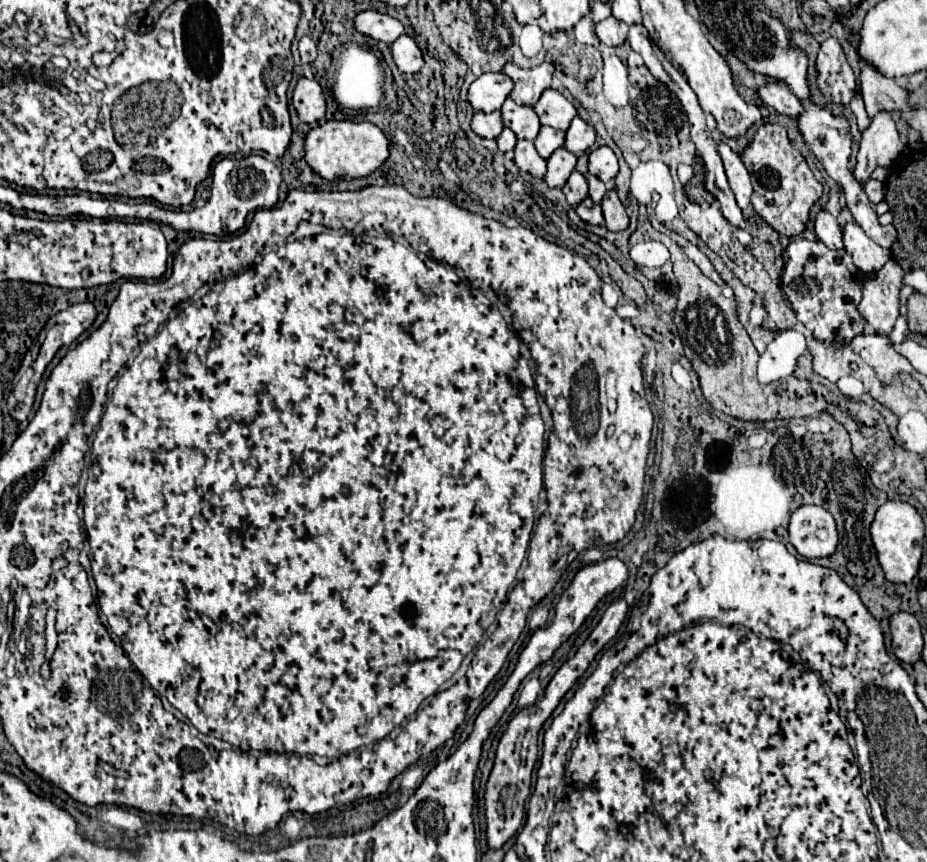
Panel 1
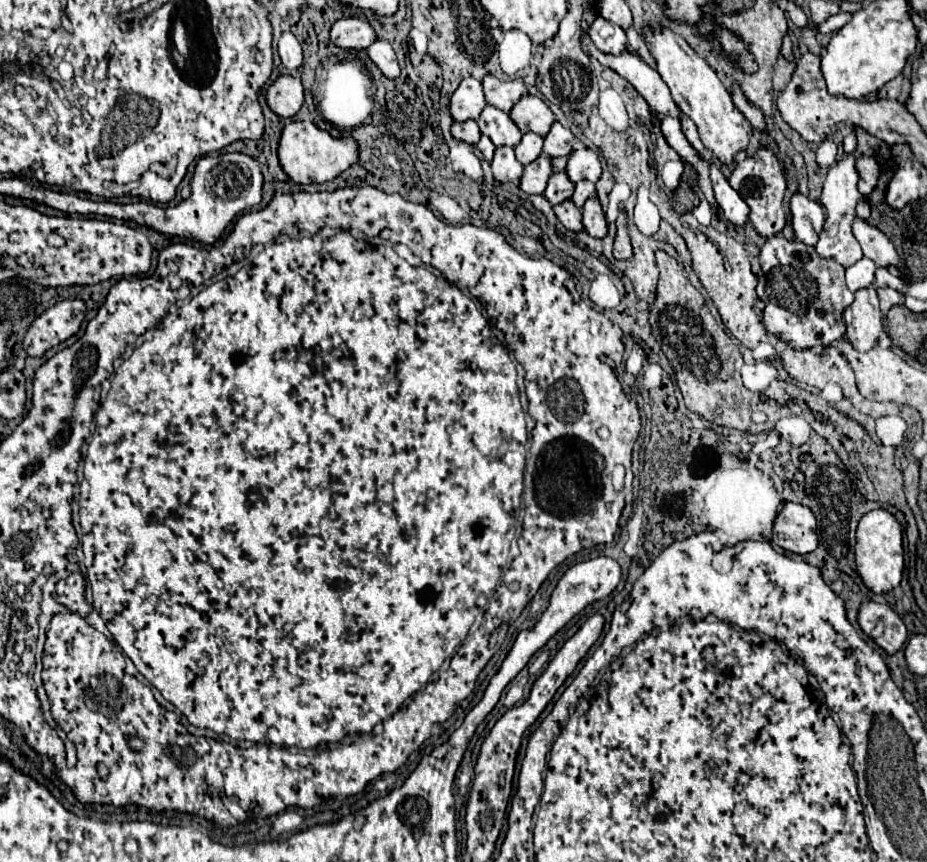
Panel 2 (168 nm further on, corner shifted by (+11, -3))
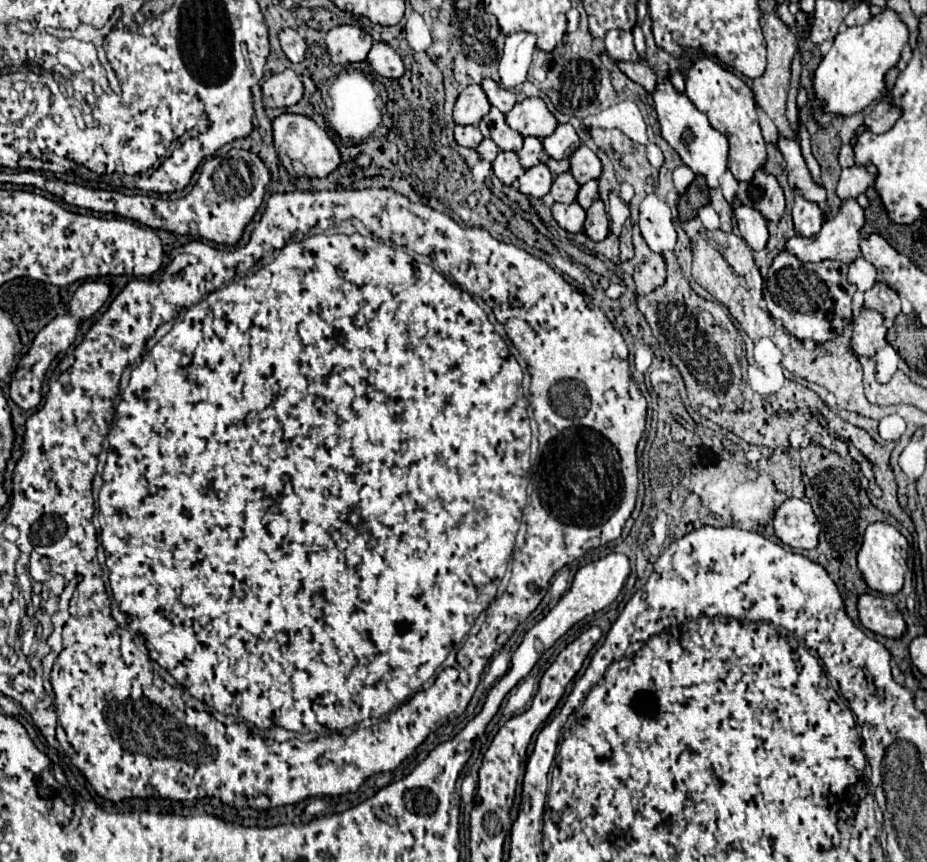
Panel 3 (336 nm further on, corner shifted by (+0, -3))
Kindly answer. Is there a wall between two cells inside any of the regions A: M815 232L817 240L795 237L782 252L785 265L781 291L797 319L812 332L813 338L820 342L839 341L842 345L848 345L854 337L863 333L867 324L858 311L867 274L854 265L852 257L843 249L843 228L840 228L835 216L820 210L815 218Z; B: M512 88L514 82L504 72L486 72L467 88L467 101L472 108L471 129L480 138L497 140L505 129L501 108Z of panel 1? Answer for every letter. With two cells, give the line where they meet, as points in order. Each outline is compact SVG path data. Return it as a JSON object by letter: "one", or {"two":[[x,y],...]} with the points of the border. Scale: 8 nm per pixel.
{"A":{"two":[[817,240],[819,239],[832,249],[842,248]]},"B":{"two":[[500,110],[496,109],[489,112],[477,110],[472,112]]}}

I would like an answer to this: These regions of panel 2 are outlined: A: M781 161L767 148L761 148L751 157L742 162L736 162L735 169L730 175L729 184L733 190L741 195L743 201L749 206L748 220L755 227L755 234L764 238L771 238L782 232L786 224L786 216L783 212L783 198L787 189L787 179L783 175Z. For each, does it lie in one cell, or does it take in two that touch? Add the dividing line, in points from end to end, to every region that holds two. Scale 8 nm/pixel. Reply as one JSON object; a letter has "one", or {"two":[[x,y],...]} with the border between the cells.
{"A":"one"}

